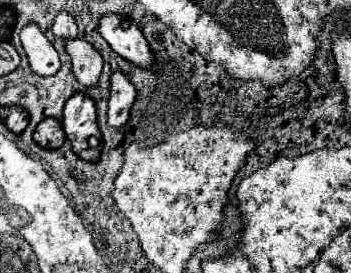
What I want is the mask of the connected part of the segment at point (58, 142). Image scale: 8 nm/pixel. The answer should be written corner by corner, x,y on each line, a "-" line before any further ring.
53,117
43,119
37,125
33,137
45,149
59,149
63,145
63,141
65,141
65,133
63,133
61,121
59,119
53,119

